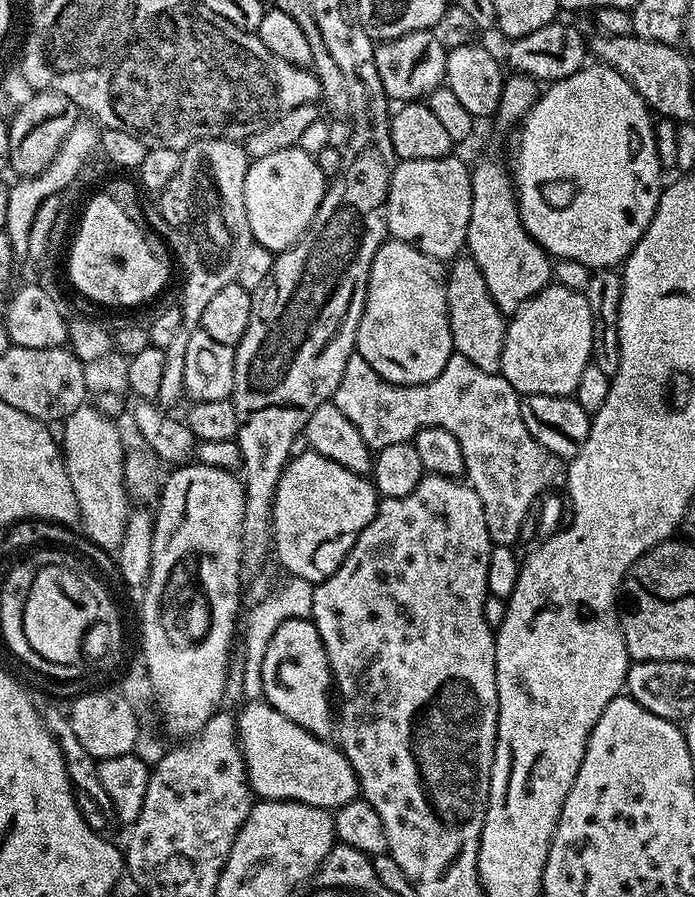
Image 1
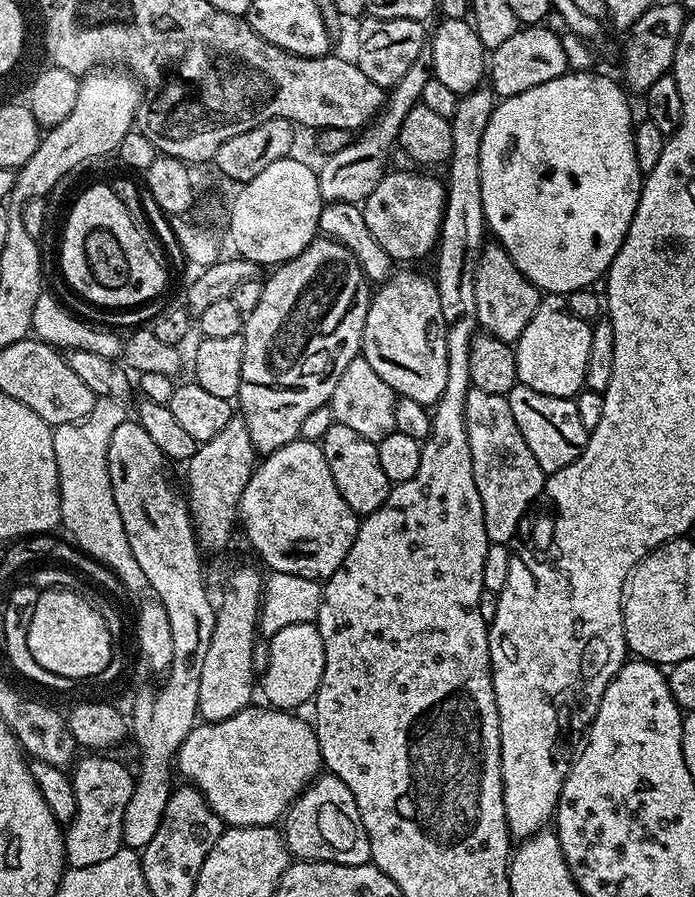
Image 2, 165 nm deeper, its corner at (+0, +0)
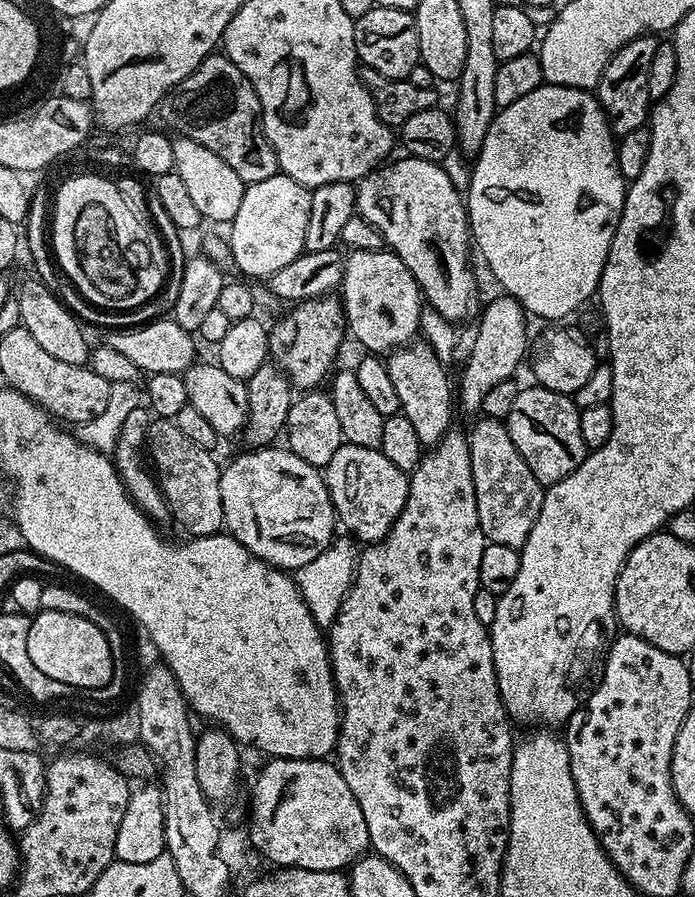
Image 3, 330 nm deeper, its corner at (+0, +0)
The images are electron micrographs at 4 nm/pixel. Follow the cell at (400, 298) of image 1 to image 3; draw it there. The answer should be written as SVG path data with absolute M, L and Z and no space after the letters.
M413 342L395 349L386 363L390 382L394 382L394 391L398 394L400 412L410 418L414 431L418 433L418 442L422 446L437 444L454 424L454 384L448 381L449 369L427 342Z

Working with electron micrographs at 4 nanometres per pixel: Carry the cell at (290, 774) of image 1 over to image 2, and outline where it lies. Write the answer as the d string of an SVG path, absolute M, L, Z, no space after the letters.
M251 704L220 723L197 723L183 740L174 757L177 773L181 773L187 783L199 789L207 804L229 827L271 827L279 823L296 797L316 779L323 767L313 725L289 711L263 707Z

